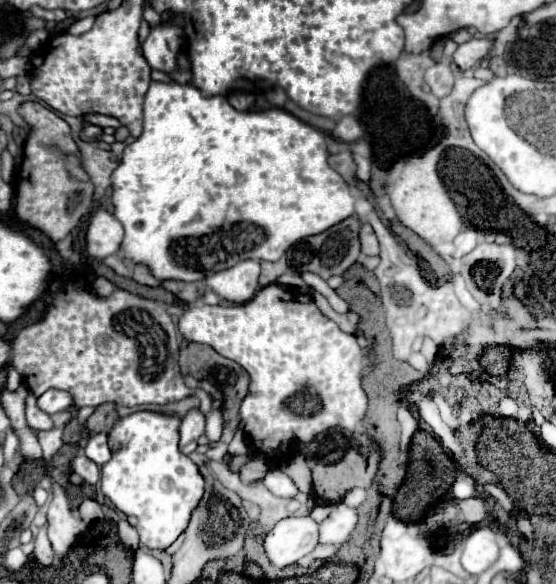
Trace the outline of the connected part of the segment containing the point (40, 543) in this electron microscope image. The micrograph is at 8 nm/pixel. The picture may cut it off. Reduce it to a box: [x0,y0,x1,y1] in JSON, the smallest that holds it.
[34,526,54,566]

